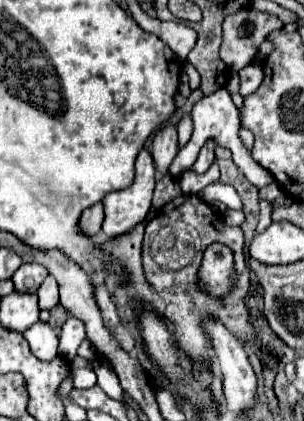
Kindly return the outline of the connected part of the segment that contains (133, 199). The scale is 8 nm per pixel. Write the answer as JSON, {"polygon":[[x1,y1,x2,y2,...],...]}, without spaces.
{"polygon":[[144,148,136,158,134,184,126,190,110,192,104,198,106,220,102,232,108,236,108,240,114,240,130,232,136,224,140,224,146,218,152,202,154,178,156,178,156,168,152,154]]}

